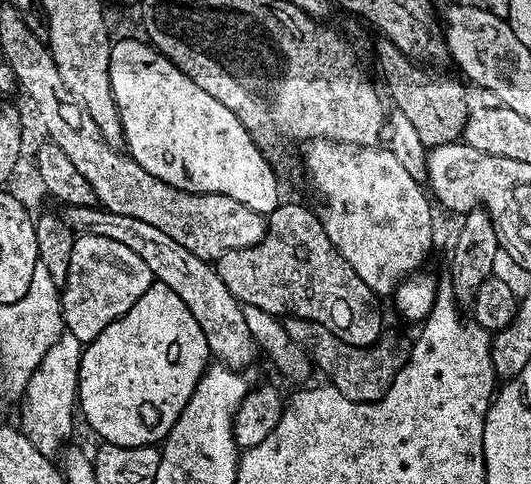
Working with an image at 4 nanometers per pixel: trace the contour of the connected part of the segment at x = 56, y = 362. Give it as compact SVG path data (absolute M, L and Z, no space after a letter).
M63 333L42 355L40 365L32 373L21 396L22 423L20 430L40 449L40 453L54 457L67 446L66 437L74 431L76 400L78 398L78 370L82 364L83 340L72 333Z

